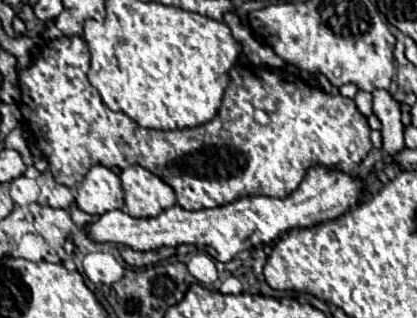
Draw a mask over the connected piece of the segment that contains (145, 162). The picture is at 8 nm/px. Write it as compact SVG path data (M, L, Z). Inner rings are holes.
M59 37L45 45L33 65L19 71L17 85L21 91L21 115L25 119L25 129L29 131L35 145L41 149L49 163L49 171L57 183L67 187L77 187L83 181L85 173L93 165L119 167L141 165L151 173L159 175L167 185L173 187L177 203L187 211L199 211L205 207L219 207L235 201L237 197L287 197L291 195L309 167L331 167L347 175L355 173L365 155L373 149L369 139L367 119L357 111L353 99L341 95L329 95L323 89L309 87L291 71L281 69L263 69L263 67L245 67L235 65L229 71L229 87L225 89L223 105L217 117L205 125L193 129L177 131L155 131L139 127L125 113L113 113L101 99L101 95L89 85L89 47L81 37ZM255 107L261 107L269 113L271 123L259 125L253 119Z

